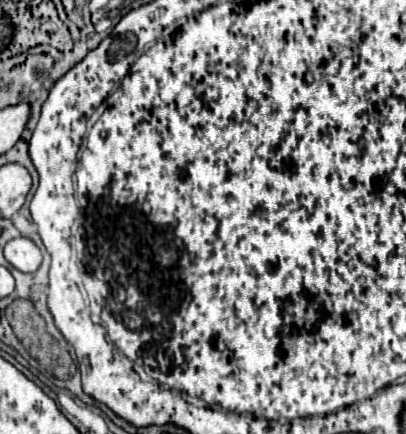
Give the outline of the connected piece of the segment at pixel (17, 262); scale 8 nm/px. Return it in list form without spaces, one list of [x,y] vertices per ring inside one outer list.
[[[24,236],[10,240],[4,246],[4,256],[20,272],[36,272],[42,262],[42,254],[38,246],[30,238],[24,238]]]

